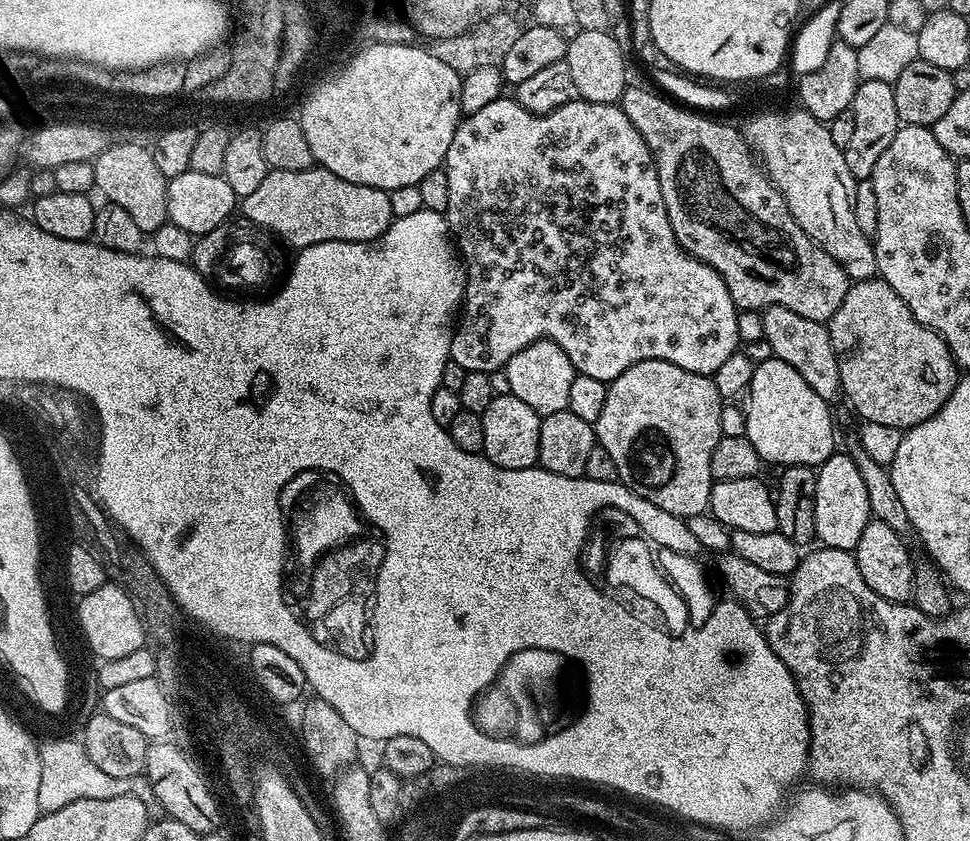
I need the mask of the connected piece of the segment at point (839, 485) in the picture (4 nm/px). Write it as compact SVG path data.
M837 450L824 464L816 468L816 489L814 490L814 526L816 540L825 548L852 552L862 538L868 521L873 519L870 497L866 492L866 482L862 482L854 458L847 451Z

